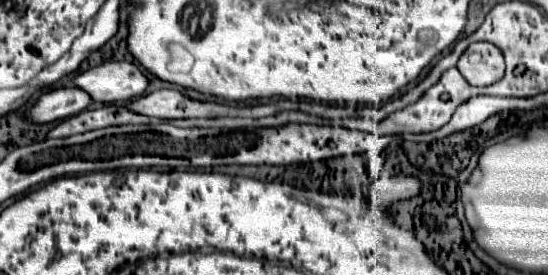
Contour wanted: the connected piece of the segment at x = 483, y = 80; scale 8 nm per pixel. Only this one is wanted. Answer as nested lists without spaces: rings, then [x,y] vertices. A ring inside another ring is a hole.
[[[472,42],[458,60],[460,74],[472,86],[488,86],[504,76],[504,56],[490,42]]]

